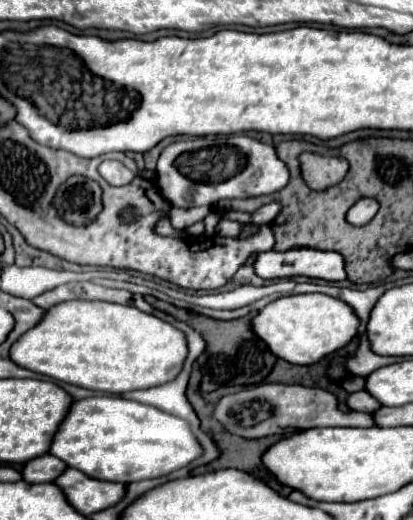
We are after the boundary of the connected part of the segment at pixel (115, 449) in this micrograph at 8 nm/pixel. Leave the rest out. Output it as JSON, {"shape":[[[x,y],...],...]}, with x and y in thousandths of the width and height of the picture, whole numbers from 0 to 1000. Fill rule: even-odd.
{"shape":[[[220,762],[177,773],[119,869],[220,919],[317,931],[409,915],[487,881],[496,865],[443,804],[308,765]]]}

